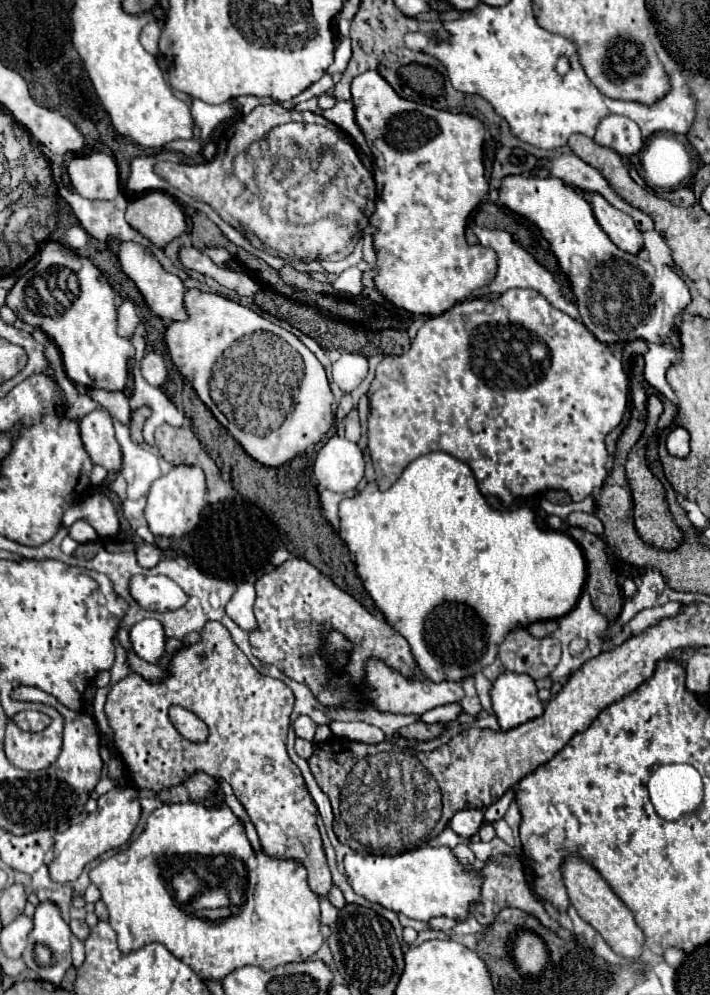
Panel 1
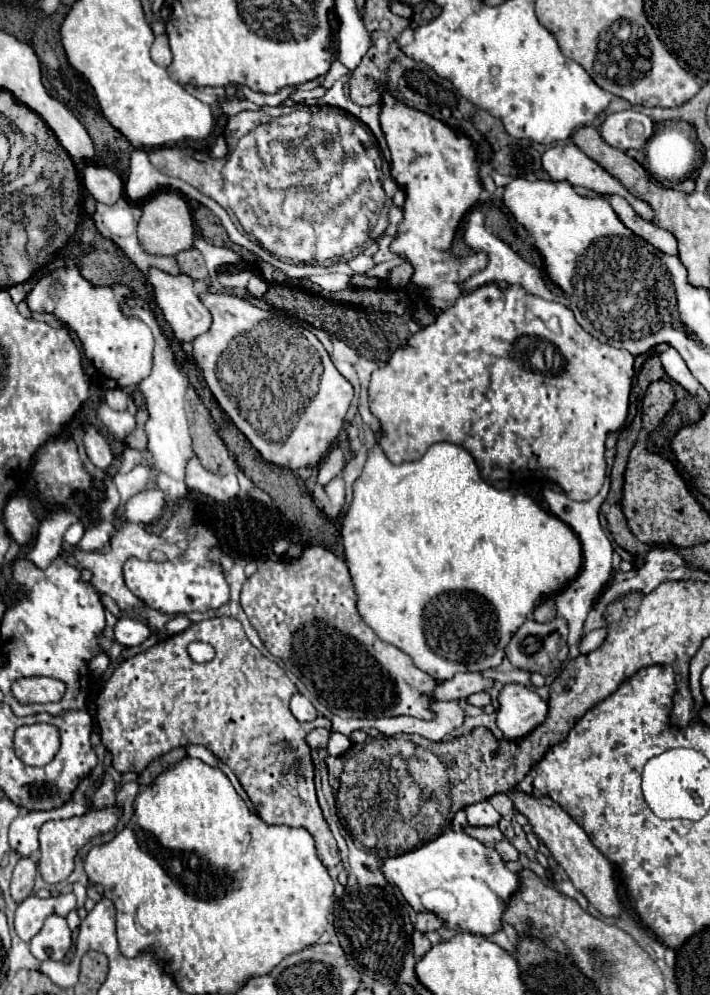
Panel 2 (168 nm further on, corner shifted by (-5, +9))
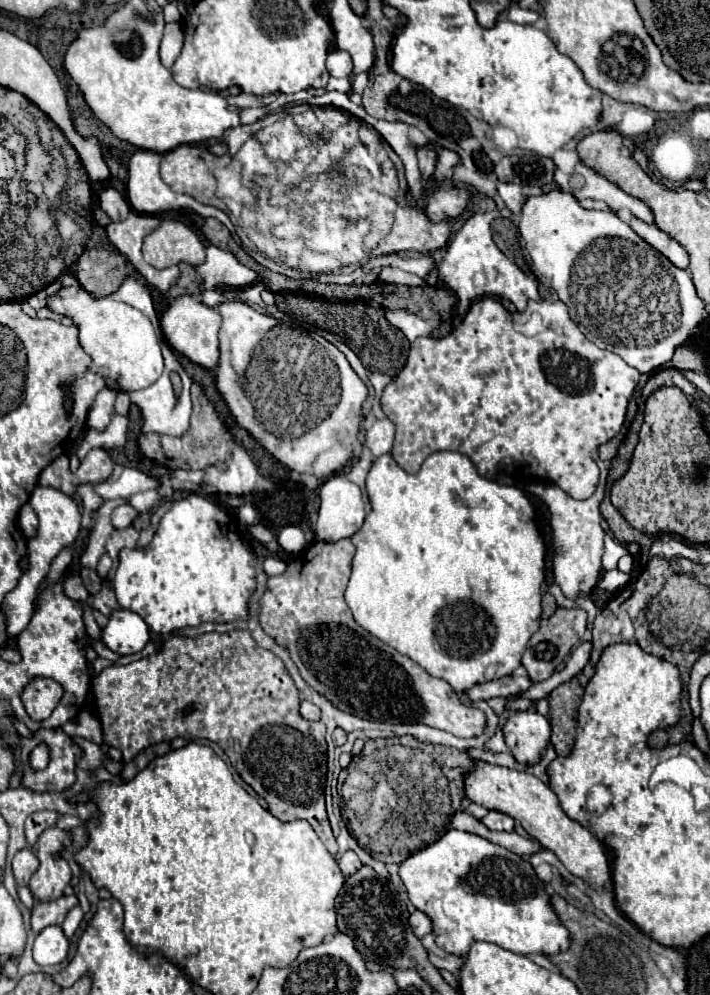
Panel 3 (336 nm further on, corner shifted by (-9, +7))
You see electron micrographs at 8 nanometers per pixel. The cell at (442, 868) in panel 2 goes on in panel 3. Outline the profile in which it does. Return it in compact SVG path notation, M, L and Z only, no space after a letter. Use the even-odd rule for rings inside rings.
M448 829L438 841L400 863L400 879L410 903L430 917L436 945L446 953L466 957L470 945L476 941L490 941L518 955L558 955L570 947L570 933L558 919L550 893L538 879L534 867L524 857L478 835Z

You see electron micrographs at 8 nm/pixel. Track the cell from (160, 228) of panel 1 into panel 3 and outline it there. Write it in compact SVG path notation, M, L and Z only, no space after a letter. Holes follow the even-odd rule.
M162 221L162 225L146 237L142 253L156 269L178 263L198 267L206 261L205 245L198 234L182 221Z

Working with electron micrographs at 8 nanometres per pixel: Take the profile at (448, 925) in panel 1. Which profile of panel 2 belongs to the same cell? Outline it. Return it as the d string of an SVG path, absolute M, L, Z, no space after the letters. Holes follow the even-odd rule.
M428 911L420 913L420 915L418 915L418 921L416 921L416 929L422 931L422 933L428 933L428 931L440 929L442 925L444 925L442 919L440 919L438 915L434 915L434 913L428 913Z

